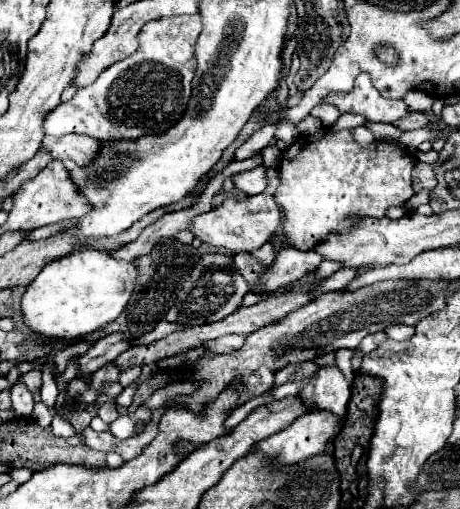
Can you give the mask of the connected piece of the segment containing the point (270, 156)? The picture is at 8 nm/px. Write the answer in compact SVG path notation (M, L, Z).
M265 147L263 151L261 151L261 155L263 155L263 167L267 169L267 167L273 167L273 165L277 165L279 163L279 157L281 157L281 151L277 149L277 147Z

